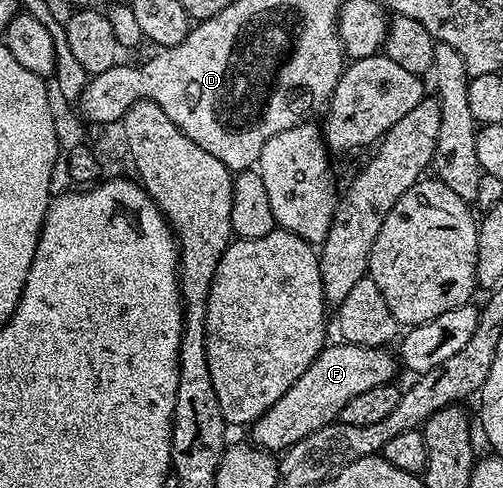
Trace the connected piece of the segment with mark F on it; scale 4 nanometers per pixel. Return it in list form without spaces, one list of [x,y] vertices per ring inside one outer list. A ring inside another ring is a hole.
[[[338,344],[324,347],[313,363],[309,363],[305,375],[301,375],[301,379],[297,379],[297,383],[250,426],[250,440],[259,448],[286,451],[293,443],[305,439],[305,435],[336,420],[349,399],[357,399],[357,395],[365,395],[365,391],[373,391],[373,387],[390,385],[396,380],[397,357],[390,348]]]

